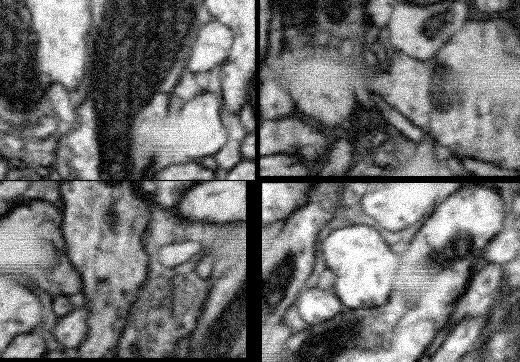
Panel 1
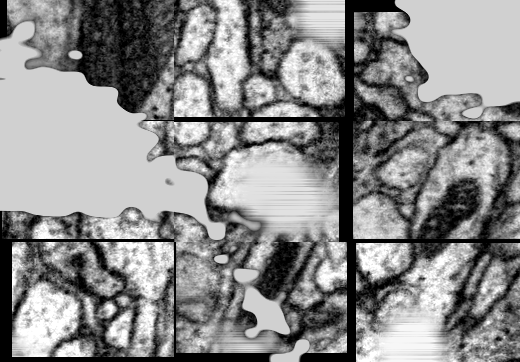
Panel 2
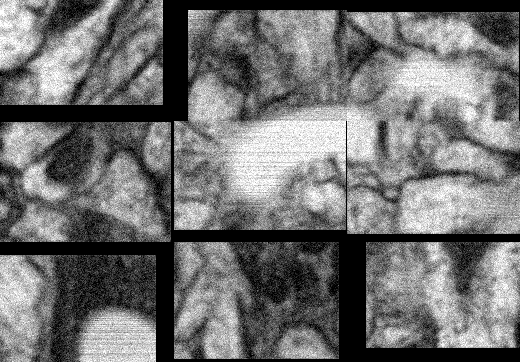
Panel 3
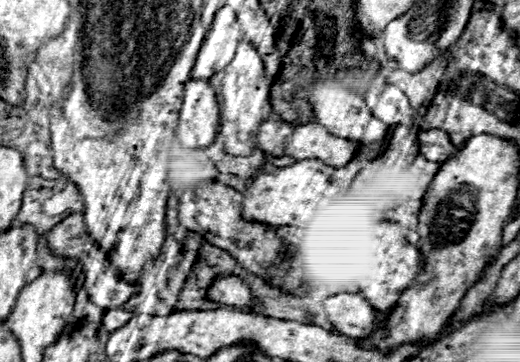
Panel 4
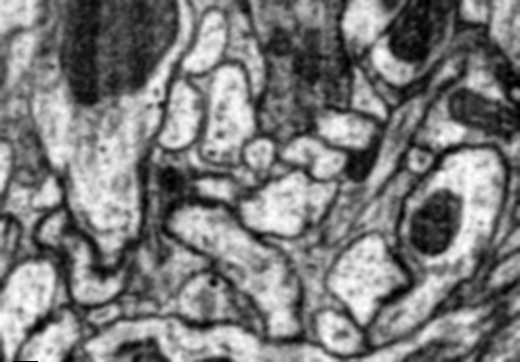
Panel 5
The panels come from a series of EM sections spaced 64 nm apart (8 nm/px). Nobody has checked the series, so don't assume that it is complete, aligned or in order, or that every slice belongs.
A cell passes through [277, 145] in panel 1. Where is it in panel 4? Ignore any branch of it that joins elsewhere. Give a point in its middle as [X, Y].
[309, 142]

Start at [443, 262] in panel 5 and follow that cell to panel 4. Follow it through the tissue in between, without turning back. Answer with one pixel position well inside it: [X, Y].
[473, 199]

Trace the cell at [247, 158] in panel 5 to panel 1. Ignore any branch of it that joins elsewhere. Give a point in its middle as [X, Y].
[274, 100]

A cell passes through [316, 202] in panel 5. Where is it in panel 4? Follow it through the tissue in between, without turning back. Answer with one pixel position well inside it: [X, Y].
[301, 195]

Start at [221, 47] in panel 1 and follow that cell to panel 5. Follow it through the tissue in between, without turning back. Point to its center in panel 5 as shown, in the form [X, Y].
[210, 41]

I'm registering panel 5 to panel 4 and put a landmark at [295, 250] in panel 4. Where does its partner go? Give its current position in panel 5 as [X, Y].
[273, 258]

